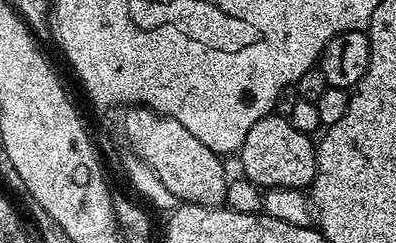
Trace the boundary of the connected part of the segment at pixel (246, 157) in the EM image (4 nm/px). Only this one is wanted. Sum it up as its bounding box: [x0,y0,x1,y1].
[236,112,318,191]

